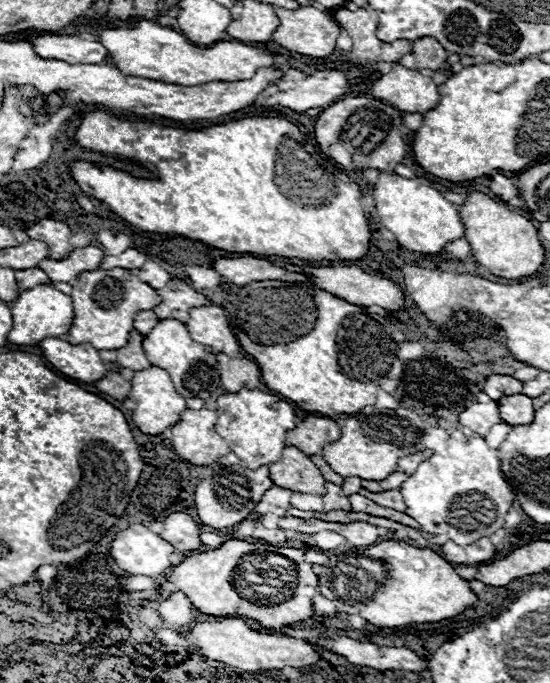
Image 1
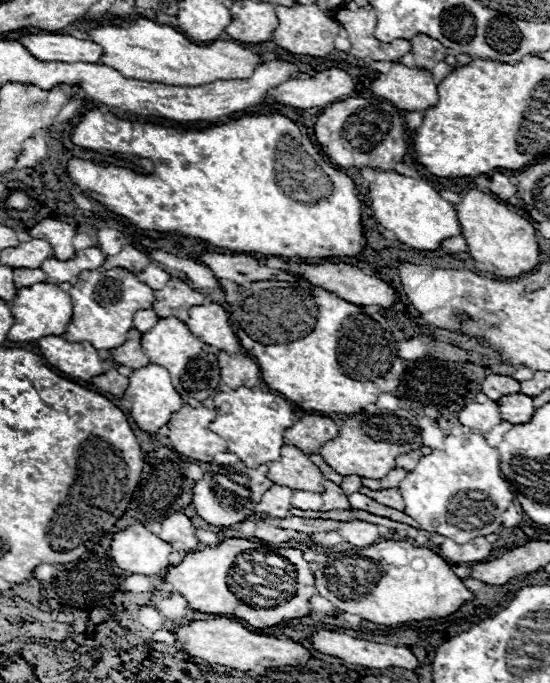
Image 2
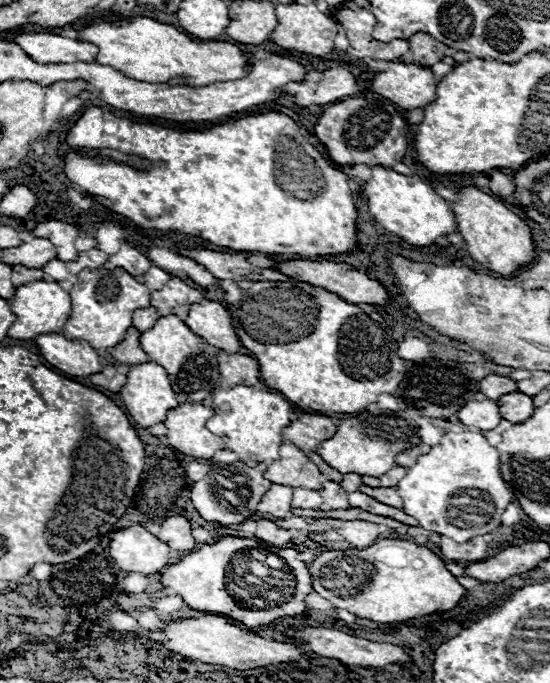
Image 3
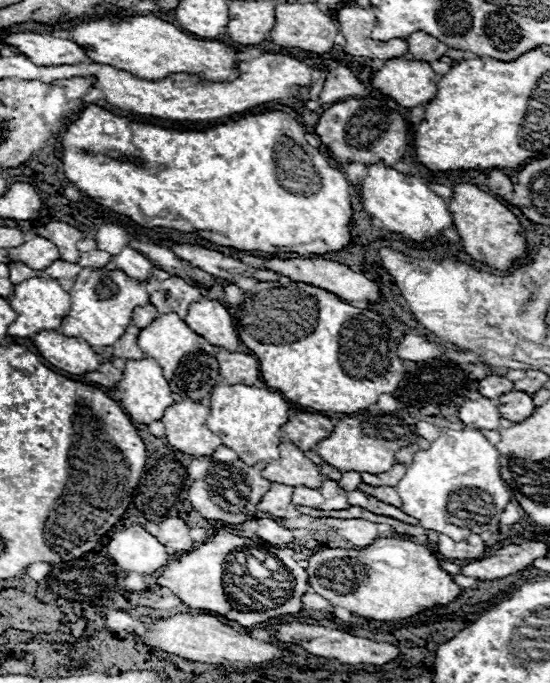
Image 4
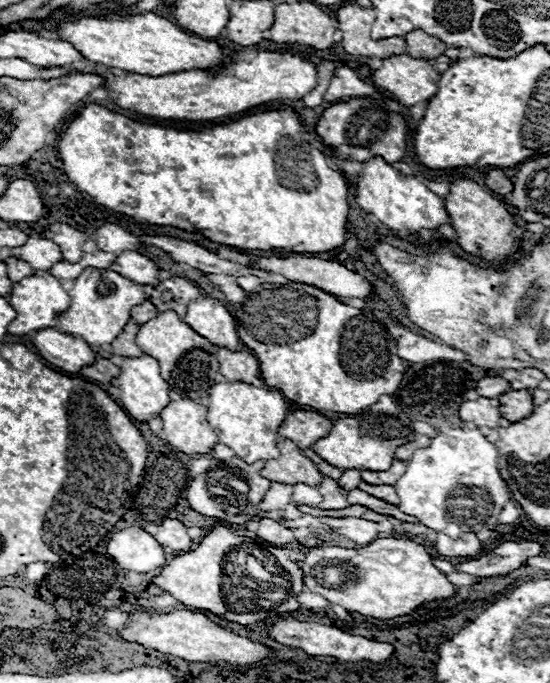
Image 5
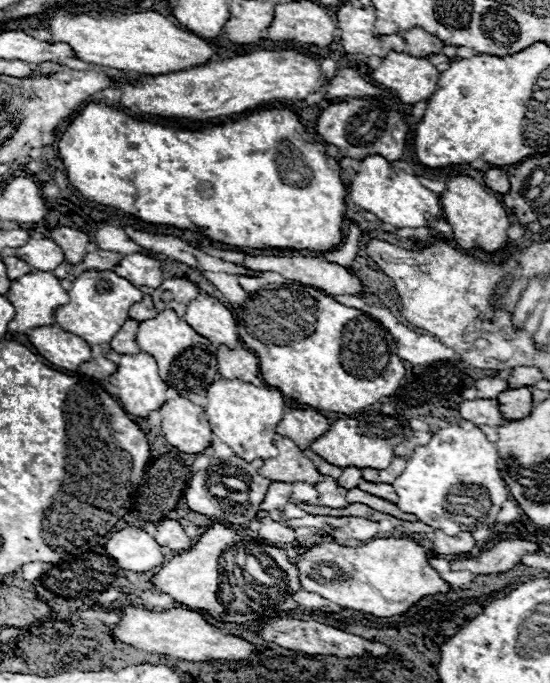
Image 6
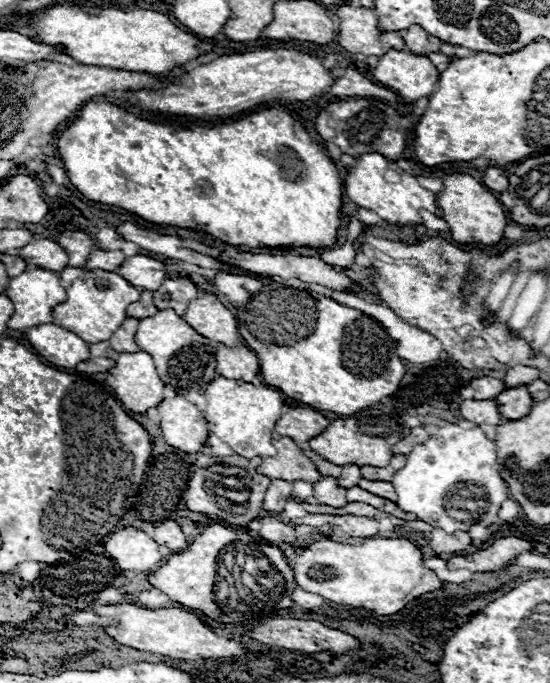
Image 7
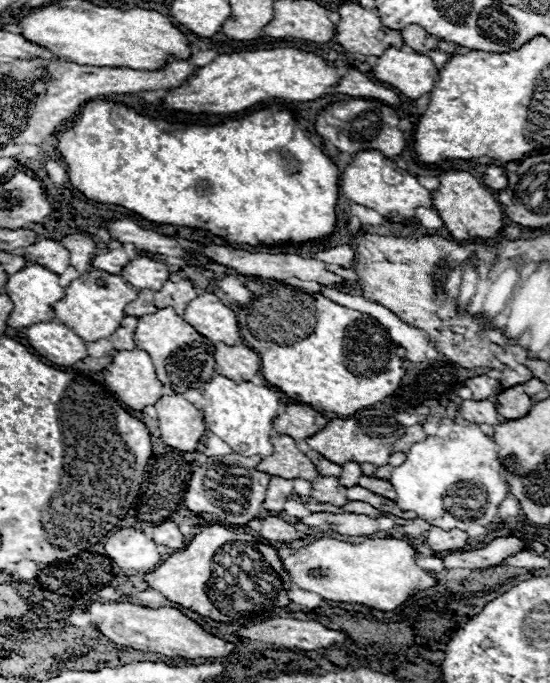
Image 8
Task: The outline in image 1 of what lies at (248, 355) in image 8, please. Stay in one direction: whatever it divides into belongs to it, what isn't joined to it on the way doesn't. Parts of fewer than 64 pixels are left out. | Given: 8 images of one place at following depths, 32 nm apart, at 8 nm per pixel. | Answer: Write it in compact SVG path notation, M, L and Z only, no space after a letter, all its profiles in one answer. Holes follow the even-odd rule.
M224 352L218 354L220 378L228 392L238 392L238 388L262 388L262 376L258 364L248 358L230 358Z

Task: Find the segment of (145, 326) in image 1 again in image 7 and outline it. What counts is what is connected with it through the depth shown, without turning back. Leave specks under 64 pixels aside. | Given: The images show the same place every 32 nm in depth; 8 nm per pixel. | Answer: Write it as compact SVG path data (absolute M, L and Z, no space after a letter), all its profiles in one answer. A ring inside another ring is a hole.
M144 290L142 294L140 294L140 300L136 302L136 304L130 304L128 306L128 316L132 316L132 318L146 318L146 316L152 316L154 312L158 312L158 308L154 306L154 302L152 302L152 292L150 290Z

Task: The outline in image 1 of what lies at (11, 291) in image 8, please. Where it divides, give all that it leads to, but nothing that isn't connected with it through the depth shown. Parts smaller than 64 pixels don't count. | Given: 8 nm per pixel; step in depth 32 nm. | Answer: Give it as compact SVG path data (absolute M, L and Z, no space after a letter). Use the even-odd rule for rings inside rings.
M38 284L30 290L22 290L18 298L10 304L10 310L14 316L14 324L12 324L12 330L8 332L8 340L14 344L38 344L40 340L50 336L62 338L64 334L68 334L74 318L70 296L46 284Z

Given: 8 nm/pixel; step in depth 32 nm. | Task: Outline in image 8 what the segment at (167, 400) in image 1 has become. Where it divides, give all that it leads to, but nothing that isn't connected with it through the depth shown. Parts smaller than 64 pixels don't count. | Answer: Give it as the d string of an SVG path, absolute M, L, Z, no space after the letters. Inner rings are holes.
M140 348L118 350L102 374L106 386L126 408L142 410L148 404L156 404L162 396L162 382L156 378L154 364Z

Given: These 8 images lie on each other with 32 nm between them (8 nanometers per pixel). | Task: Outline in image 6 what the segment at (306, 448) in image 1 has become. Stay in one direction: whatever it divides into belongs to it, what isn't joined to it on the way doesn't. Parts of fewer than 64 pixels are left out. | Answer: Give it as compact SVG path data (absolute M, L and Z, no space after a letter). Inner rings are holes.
M290 408L284 412L284 420L280 420L280 424L276 426L276 432L280 436L292 438L292 442L296 442L298 448L306 448L328 428L330 428L330 420L320 412L312 408L310 410Z

